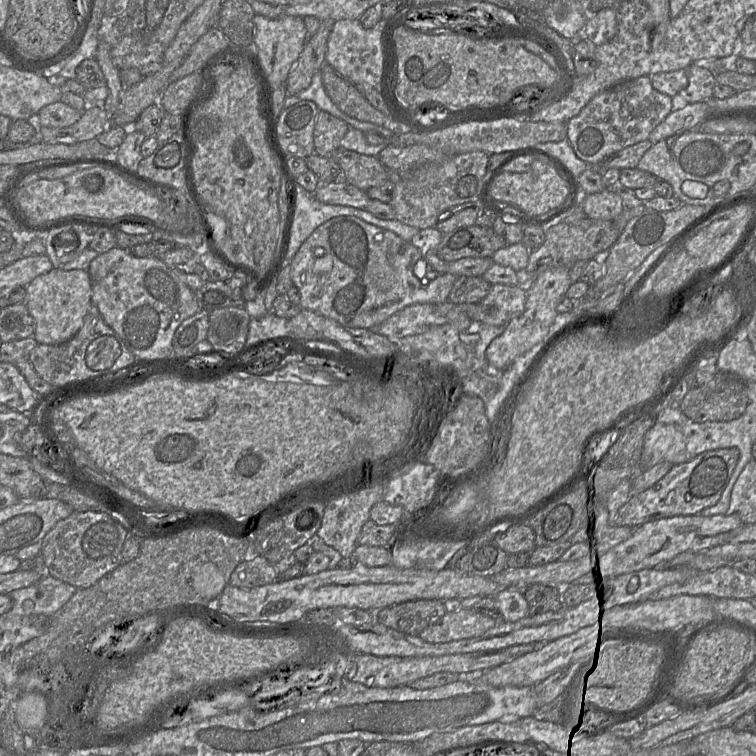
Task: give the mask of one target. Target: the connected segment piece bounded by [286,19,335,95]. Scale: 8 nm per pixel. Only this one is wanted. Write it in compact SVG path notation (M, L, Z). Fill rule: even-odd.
M320 20L316 33L305 43L286 80L288 95L297 95L311 83L313 74L325 63L326 46L334 20Z

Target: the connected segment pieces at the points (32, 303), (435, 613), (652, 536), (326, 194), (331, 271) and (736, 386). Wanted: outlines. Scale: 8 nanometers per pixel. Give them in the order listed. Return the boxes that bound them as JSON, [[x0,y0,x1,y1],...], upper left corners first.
[[25,267,92,344],[376,599,446,636],[572,513,743,586],[314,181,370,210],[290,216,456,328],[679,371,748,422]]

